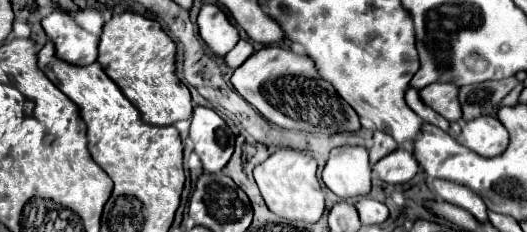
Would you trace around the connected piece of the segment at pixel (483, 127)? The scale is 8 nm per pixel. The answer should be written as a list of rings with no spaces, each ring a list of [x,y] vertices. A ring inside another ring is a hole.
[[[483,115],[463,125],[459,143],[481,157],[497,157],[507,149],[509,133],[497,117]]]

